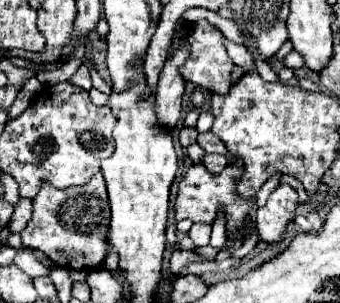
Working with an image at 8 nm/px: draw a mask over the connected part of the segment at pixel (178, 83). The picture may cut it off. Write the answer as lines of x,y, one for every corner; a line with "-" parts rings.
176,36
172,40
172,54
168,56
164,68
160,70
160,80
156,88
156,94
158,94
156,114
160,114
160,122
168,122
170,126
178,124
180,112
182,112
182,94
184,94
186,80
182,78
180,68
188,58
188,50
190,50
188,42

